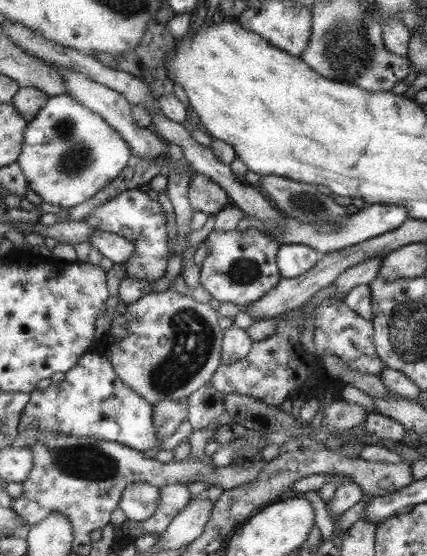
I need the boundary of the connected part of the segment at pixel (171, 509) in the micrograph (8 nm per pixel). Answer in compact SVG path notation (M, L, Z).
M177 481L160 487L158 490L158 505L154 513L141 523L129 523L126 521L122 526L128 529L139 527L142 534L163 533L169 527L174 516L190 502L191 494L187 489L188 483L187 481Z

